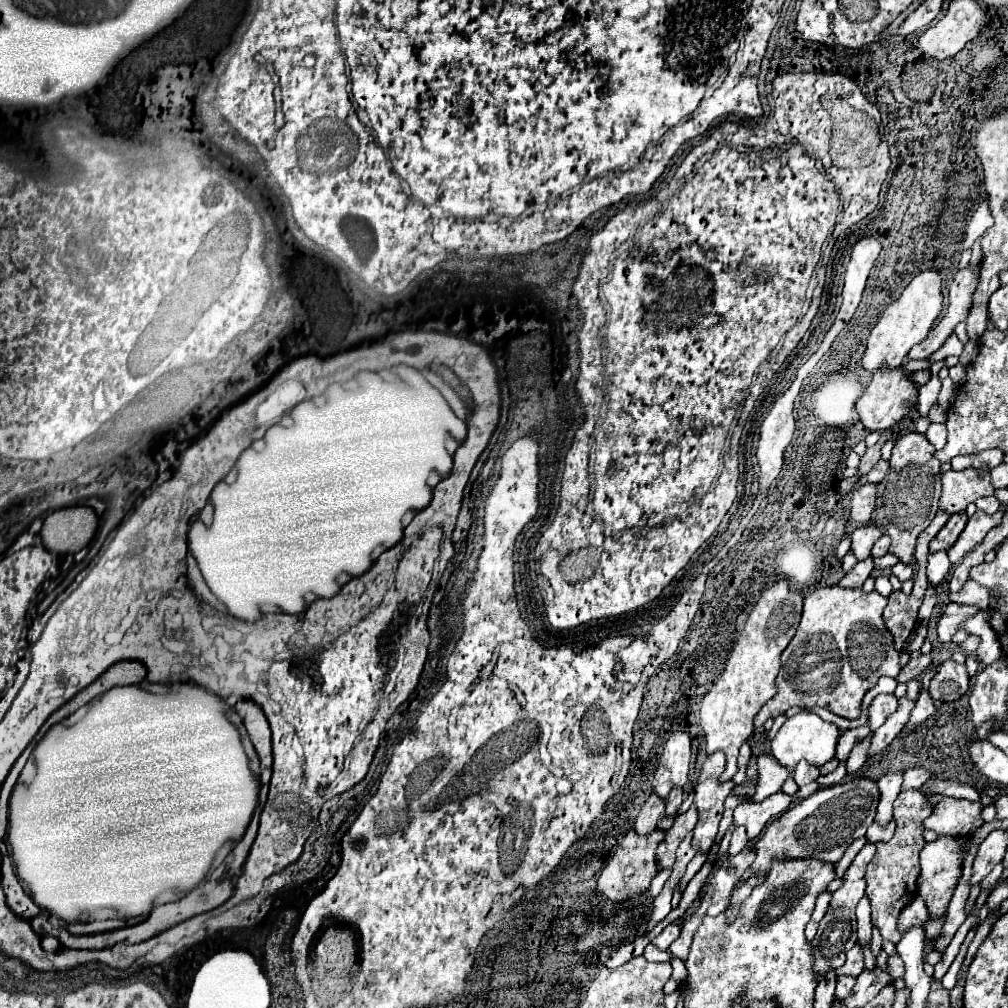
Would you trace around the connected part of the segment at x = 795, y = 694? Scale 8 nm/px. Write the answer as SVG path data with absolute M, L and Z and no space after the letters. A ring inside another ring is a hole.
M826 586L818 588L804 598L804 610L800 626L782 652L782 668L776 678L778 692L762 706L762 710L754 718L754 726L762 726L770 716L776 718L784 714L792 706L806 706L806 708L826 708L842 718L858 718L862 714L862 698L870 688L876 686L880 676L898 676L900 660L898 650L894 648L892 636L882 622L882 610L886 606L886 598L876 590L864 594L862 590L848 590L842 586Z

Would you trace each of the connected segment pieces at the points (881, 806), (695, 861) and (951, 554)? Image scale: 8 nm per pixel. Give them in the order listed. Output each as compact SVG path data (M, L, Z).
M902 772L886 774L878 780L880 802L878 802L878 808L876 808L876 822L880 826L886 826L888 816L892 818L892 804L896 800L896 796L900 794L900 784L902 784Z
M698 852L687 865L686 871L680 880L680 886L682 887L682 889L684 889L687 886L689 881L701 869L701 867L707 860L708 853L709 852L706 852L706 854L702 854Z
M976 510L976 514L968 520L964 532L960 534L960 538L956 540L956 544L948 550L948 558L952 564L960 562L964 554L968 554L974 546L978 546L984 536L994 528L998 526L998 522L1002 522L1006 510L998 510L996 514L986 514L982 510Z

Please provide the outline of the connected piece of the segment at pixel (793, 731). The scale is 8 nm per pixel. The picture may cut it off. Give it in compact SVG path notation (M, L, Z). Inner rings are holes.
M814 712L796 714L796 716L790 716L790 718L782 724L782 728L778 730L778 734L774 736L774 740L772 740L772 754L774 754L774 758L776 758L782 766L786 766L786 768L790 768L790 770L794 770L796 764L798 764L802 758L808 760L810 764L822 766L822 764L826 764L828 760L834 758L838 736L840 736L838 728L836 728L834 724L824 722L818 714L814 714Z

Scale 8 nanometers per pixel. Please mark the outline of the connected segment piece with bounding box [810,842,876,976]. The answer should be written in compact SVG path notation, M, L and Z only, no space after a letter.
M866 844L858 854L856 858L852 860L846 876L844 876L844 884L832 894L832 902L830 902L830 908L828 912L824 914L824 918L820 920L820 926L818 926L818 932L814 936L814 940L810 942L812 946L812 954L814 954L814 974L826 974L826 970L836 970L844 964L846 960L846 952L858 942L858 936L856 936L856 916L854 916L854 910L856 910L856 904L858 900L864 896L864 890L866 890L866 882L864 882L864 872L866 872L866 864L870 862L870 858L874 858L874 852L876 852L876 846L874 844Z

